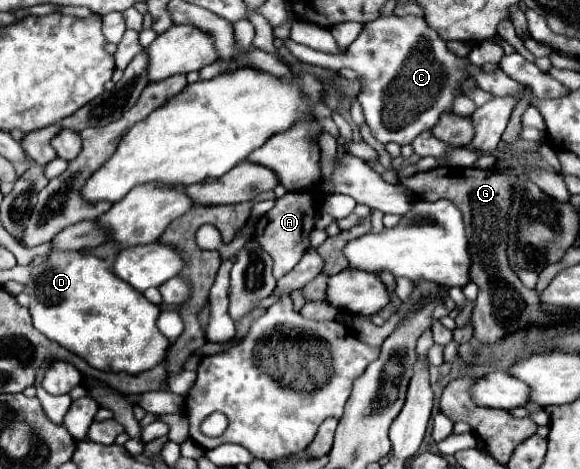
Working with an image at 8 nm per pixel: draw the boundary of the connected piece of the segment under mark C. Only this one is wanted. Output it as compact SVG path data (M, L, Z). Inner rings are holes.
M380 16L378 20L368 22L360 36L350 44L350 48L344 54L328 54L328 52L318 52L312 50L308 46L296 44L292 40L286 42L288 50L302 62L306 64L314 64L314 66L348 66L352 68L358 78L360 78L360 94L358 94L358 102L364 110L364 118L366 124L370 126L372 134L380 140L380 142L412 142L420 132L432 130L438 120L446 114L452 112L452 104L454 104L454 96L462 92L462 82L468 80L468 66L470 60L468 58L460 58L456 54L452 54L446 48L446 42L438 36L436 30L432 30L426 20L422 16ZM460 68L460 84L454 84L454 72Z

